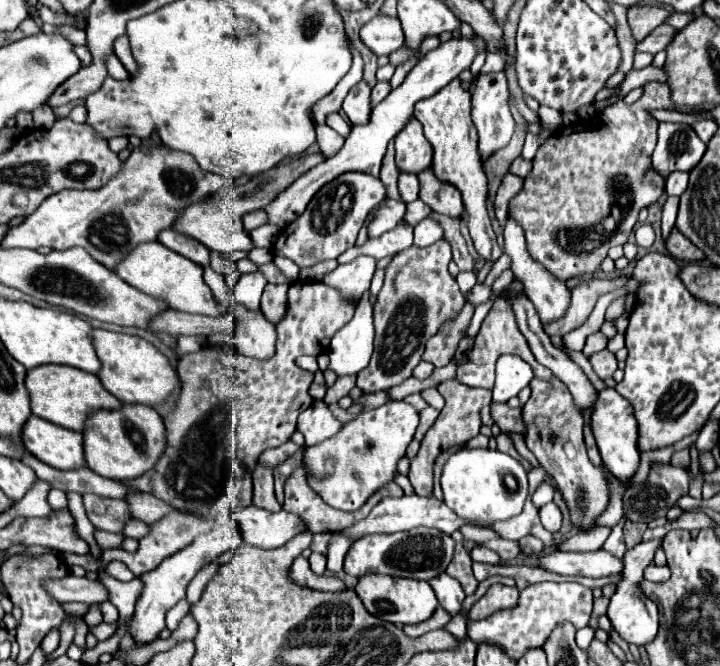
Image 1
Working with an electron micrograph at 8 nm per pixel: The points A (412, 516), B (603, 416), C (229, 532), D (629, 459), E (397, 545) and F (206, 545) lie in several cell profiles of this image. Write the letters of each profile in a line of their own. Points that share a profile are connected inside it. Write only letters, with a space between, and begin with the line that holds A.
A
B D
C F
E

